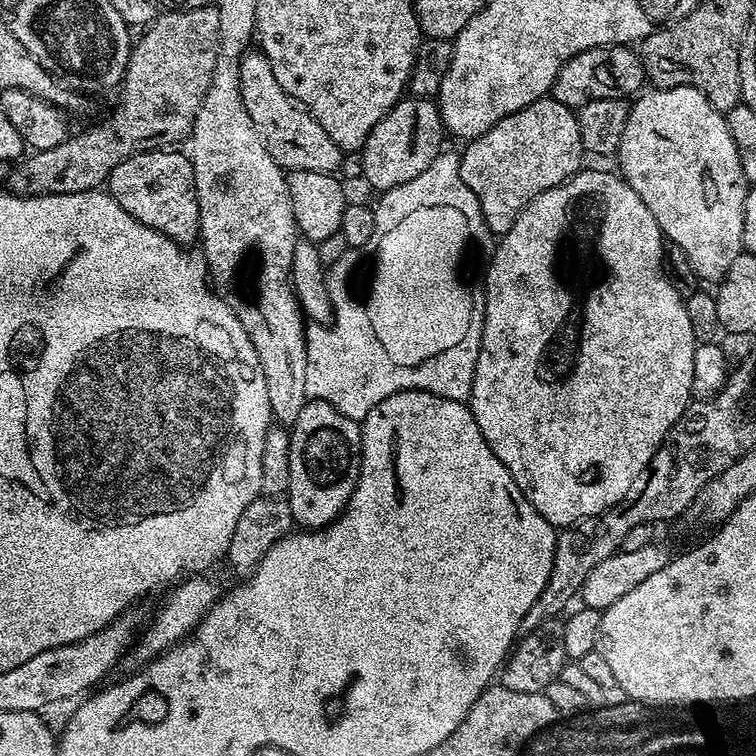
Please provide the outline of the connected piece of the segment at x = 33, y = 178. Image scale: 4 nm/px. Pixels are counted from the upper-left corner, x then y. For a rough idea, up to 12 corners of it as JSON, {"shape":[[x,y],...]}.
{"shape":[[216,4],[165,11],[120,105],[8,170],[19,196],[94,192],[191,137],[220,48]]}

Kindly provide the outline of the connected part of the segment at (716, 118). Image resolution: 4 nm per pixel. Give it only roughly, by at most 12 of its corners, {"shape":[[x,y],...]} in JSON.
{"shape":[[689,84],[631,101],[619,175],[701,281],[742,254],[750,187]]}

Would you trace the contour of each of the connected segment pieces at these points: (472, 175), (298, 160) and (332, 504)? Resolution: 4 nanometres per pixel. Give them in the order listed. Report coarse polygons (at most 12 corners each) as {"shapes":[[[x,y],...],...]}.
{"shapes":[[[554,98],[459,153],[484,224],[508,233],[581,171],[576,112]],[[263,51],[240,63],[242,102],[274,162],[339,173],[340,147],[286,94]],[[319,398],[290,427],[286,499],[327,528],[360,473],[360,424]]]}

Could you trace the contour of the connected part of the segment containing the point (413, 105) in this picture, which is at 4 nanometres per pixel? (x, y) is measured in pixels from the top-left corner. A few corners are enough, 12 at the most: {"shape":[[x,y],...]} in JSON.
{"shape":[[401,98],[366,138],[363,179],[383,194],[445,147],[435,99]]}

